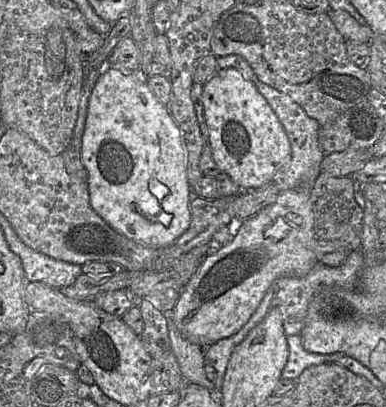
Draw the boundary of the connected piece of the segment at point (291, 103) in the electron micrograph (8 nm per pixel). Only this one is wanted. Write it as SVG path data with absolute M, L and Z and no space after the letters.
M231 54L217 58L217 68L235 68L242 76L255 84L258 91L265 97L279 121L281 122L291 147L291 162L286 171L279 173L274 181L281 191L299 188L304 185L312 185L321 173L321 162L326 154L319 142L319 124L309 117L305 110L290 96L258 80L249 63L240 55Z

